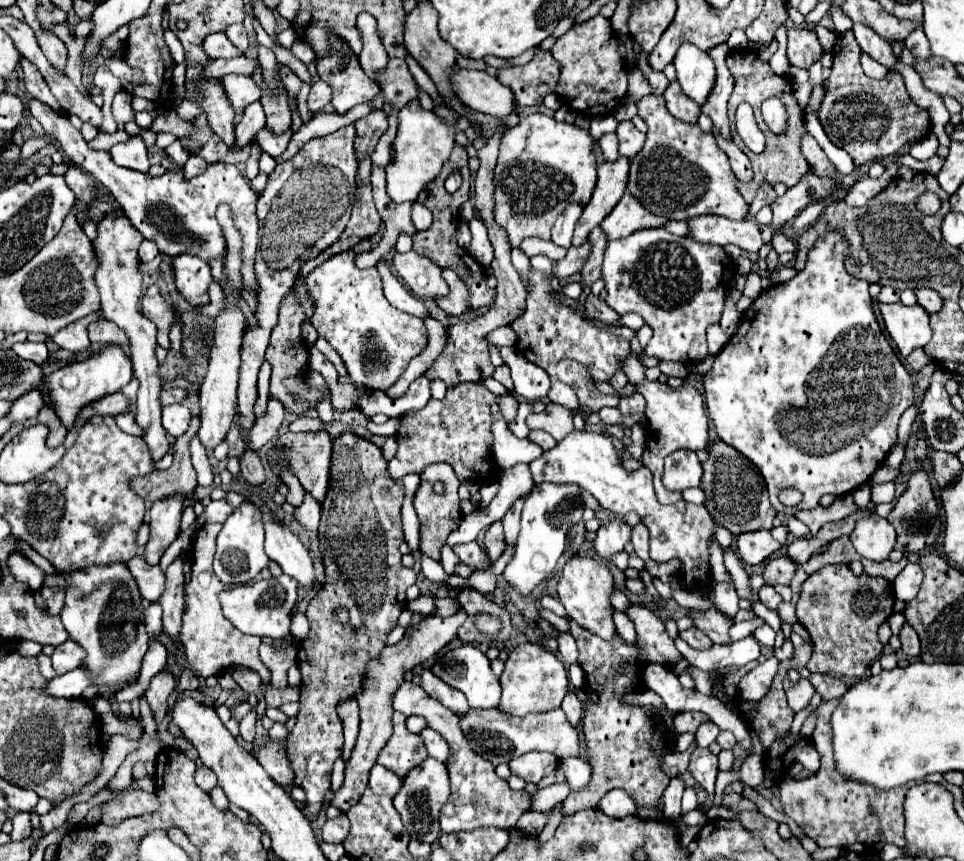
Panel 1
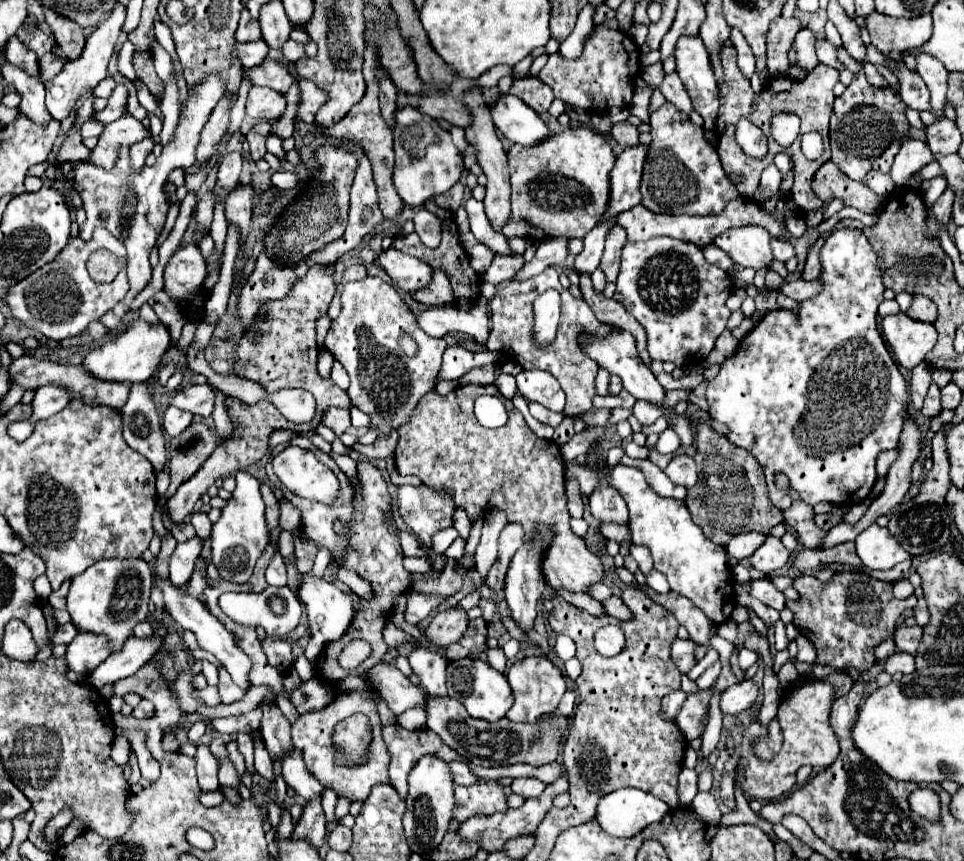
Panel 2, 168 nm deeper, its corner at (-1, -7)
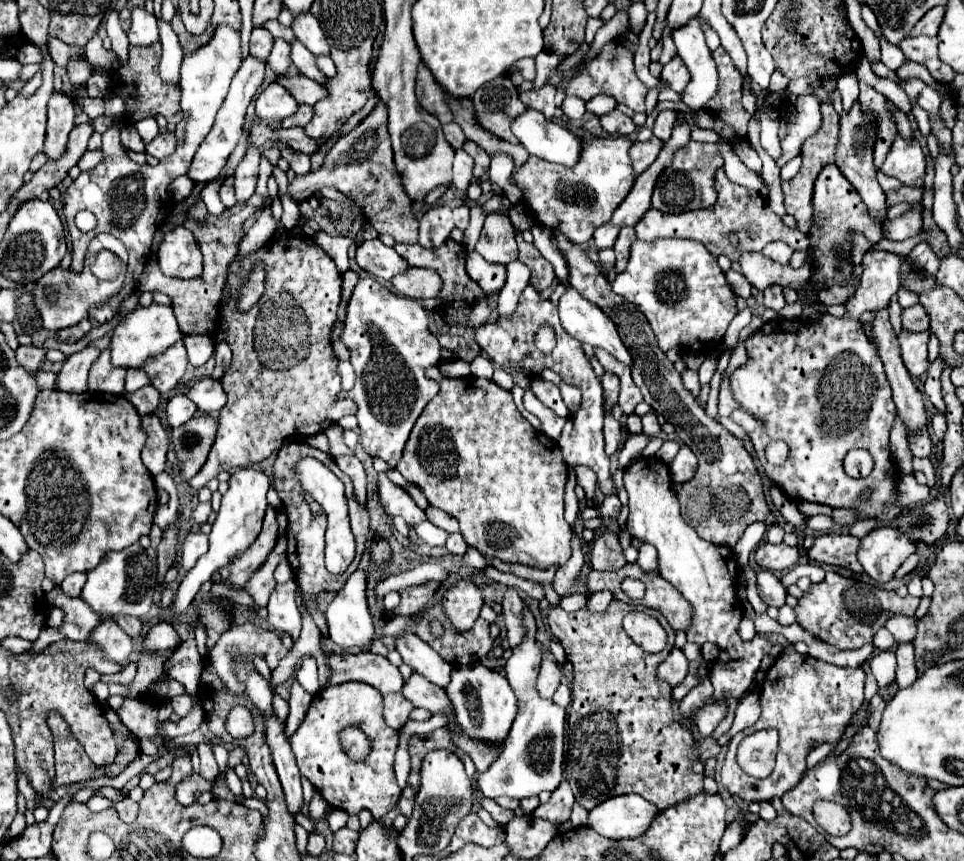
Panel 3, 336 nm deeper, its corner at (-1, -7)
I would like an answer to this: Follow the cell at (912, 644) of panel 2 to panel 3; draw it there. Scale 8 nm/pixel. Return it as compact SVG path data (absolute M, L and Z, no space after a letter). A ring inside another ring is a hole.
M894 615L886 621L886 629L894 635L896 643L908 643L914 641L916 633L916 617L906 617L906 615Z

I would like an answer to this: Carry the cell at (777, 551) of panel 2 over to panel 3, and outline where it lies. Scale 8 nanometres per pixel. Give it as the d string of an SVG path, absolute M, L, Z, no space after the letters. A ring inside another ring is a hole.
M762 543L756 553L756 563L762 567L762 569L768 569L768 571L788 571L796 565L800 553L798 553L798 547L790 547L786 543L778 543L778 545L772 545L772 543Z

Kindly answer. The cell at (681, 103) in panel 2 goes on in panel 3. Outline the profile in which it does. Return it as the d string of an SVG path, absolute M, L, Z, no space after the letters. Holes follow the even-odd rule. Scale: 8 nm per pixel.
M676 55L670 63L664 65L664 71L662 71L662 79L668 81L670 89L682 93L682 89L686 89L688 81L690 81L690 71L686 69L684 61Z

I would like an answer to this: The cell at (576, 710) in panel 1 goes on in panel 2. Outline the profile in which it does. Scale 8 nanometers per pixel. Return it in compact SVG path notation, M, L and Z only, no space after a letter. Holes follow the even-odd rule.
M566 691L564 693L564 697L562 697L562 701L560 701L560 705L558 705L558 709L556 709L556 713L560 713L560 715L572 715L574 713L574 691Z

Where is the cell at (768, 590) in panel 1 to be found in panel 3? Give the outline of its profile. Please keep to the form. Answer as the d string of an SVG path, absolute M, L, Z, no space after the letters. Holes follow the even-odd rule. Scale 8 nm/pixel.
M760 571L758 573L758 593L760 593L760 599L766 605L772 605L772 607L782 607L784 605L786 591L784 591L780 579L770 571Z

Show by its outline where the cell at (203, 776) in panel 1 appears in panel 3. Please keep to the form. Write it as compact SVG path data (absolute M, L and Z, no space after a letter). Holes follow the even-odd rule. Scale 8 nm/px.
M198 743L196 745L196 753L200 757L200 775L206 779L206 781L212 781L216 779L218 775L218 765L216 765L216 759L214 759L214 753L210 749L208 743Z

